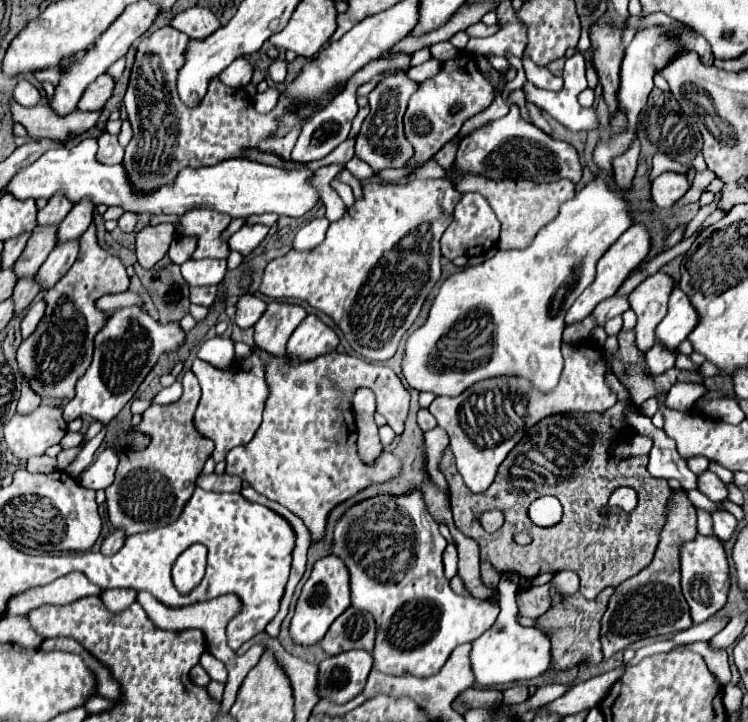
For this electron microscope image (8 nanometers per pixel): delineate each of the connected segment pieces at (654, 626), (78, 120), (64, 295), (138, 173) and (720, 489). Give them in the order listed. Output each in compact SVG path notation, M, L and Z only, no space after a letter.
M685 490L673 492L673 500L667 514L665 530L661 532L661 542L657 546L653 562L643 568L639 574L629 578L625 584L615 588L615 594L609 600L609 608L601 622L601 644L605 658L611 658L621 648L629 644L651 638L665 636L671 632L687 630L693 622L689 618L689 606L681 594L679 586L679 554L683 540L693 540L697 536L697 514L695 506L689 502Z
M13 100L11 112L13 112L13 120L25 126L31 140L35 142L53 140L61 144L65 144L67 140L75 140L87 130L91 130L99 118L99 112L79 112L79 110L61 116L55 110L51 110L49 104L45 102L25 108Z
M95 224L81 236L81 248L69 272L49 290L45 290L45 314L35 332L21 342L17 350L19 374L41 398L73 400L75 384L85 374L93 358L93 340L107 324L107 314L95 306L105 294L119 294L129 290L129 276L117 256L99 248L95 238Z
M171 26L151 32L137 46L129 88L123 98L127 118L133 128L133 138L125 146L123 168L137 194L151 194L161 186L171 186L177 172L187 166L203 168L223 160L241 158L247 148L273 152L281 160L289 162L291 148L301 132L300 122L285 136L277 138L281 116L291 108L291 98L285 94L279 96L277 106L269 114L259 114L245 88L233 90L219 78L211 78L207 94L197 106L187 106L181 102L177 94L177 72L185 64L187 46L189 38Z
M709 470L703 472L703 474L699 474L699 490L701 490L711 502L715 502L715 504L725 502L727 496L729 496L727 486L725 486L713 472L709 472Z

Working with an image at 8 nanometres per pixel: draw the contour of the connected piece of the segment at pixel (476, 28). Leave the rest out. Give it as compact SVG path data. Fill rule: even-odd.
M479 22L479 24L473 24L471 28L467 28L465 32L467 32L467 36L471 36L471 38L487 38L487 36L491 36L493 32L497 32L497 28L499 28L499 26L485 26L483 22Z

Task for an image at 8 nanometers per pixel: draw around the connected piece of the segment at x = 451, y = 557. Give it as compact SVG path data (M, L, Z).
M447 544L443 552L443 564L445 564L445 576L451 580L457 574L457 548L453 544Z

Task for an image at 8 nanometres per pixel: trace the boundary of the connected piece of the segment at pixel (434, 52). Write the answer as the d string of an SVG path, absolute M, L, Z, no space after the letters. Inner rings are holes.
M439 42L439 44L431 46L429 52L431 52L431 58L435 58L439 62L445 62L445 60L457 56L457 48L451 42Z

